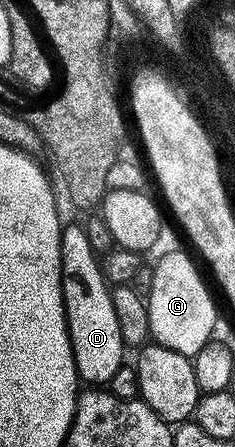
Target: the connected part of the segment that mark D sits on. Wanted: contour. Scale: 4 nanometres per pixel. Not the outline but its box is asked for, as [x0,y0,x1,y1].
[61,227,123,386]

